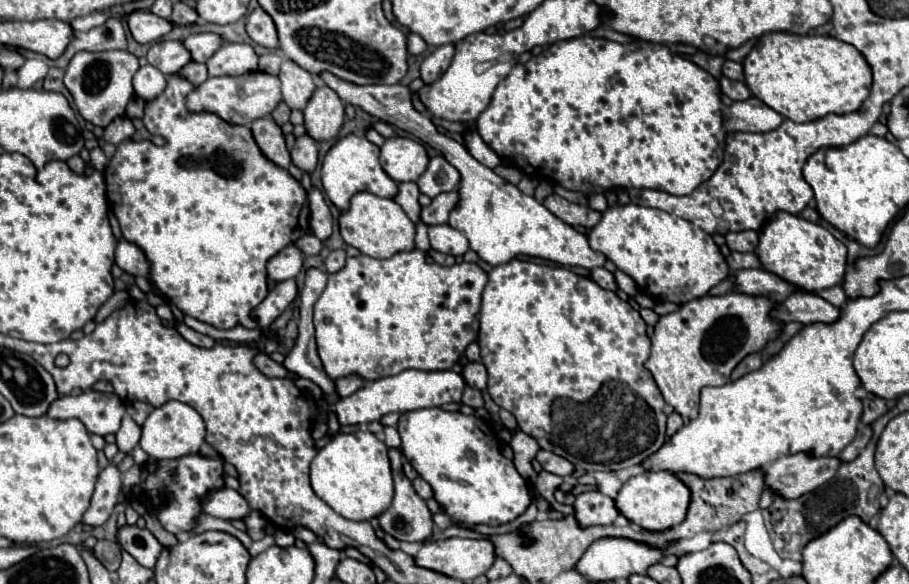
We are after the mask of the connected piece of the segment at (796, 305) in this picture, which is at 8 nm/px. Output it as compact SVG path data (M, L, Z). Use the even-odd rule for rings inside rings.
M795 292L785 302L777 304L771 316L781 322L799 322L803 326L809 326L813 322L833 324L837 322L837 318L841 318L841 308L829 304L815 294Z

